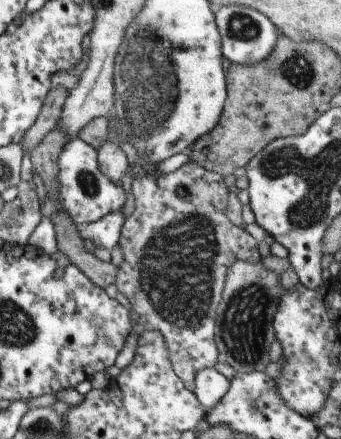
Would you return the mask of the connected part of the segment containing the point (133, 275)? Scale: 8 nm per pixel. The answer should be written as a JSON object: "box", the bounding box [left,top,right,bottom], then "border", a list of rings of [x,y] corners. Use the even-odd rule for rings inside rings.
{"box":[116,162,262,391],"border":[[[187,162],[174,172],[158,175],[147,174],[132,181],[132,194],[135,198],[135,208],[125,222],[120,238],[124,251],[124,261],[119,265],[117,292],[122,293],[138,313],[139,320],[126,340],[126,346],[119,353],[116,366],[121,370],[134,361],[138,354],[139,338],[145,336],[147,330],[159,330],[167,340],[167,348],[174,363],[175,372],[183,382],[194,391],[196,378],[201,370],[213,368],[221,360],[218,349],[218,308],[222,304],[225,278],[229,276],[230,268],[238,260],[260,263],[262,254],[258,241],[245,232],[244,228],[235,226],[227,216],[229,206],[229,190],[225,186],[222,174],[207,170],[199,164]],[[179,188],[187,190],[187,196],[179,196]]]}

